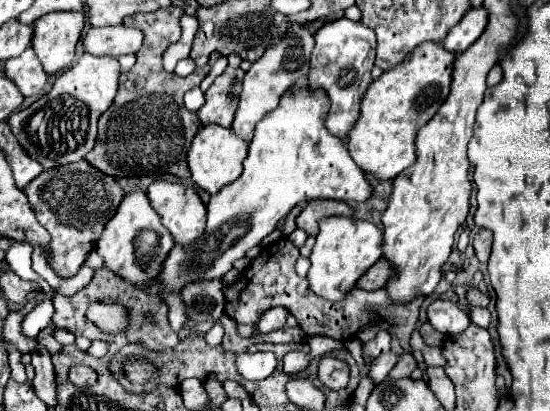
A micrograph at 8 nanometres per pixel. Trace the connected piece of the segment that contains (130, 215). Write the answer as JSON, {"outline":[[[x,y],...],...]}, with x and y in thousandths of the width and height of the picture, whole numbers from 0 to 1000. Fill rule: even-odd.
{"outline":[[[245,455],[235,470],[227,470],[227,484],[220,484],[220,504],[213,504],[205,533],[198,533],[198,543],[191,547],[187,572],[176,591],[176,616],[191,630],[191,650],[202,655],[209,669],[231,679],[245,698],[260,698],[260,693],[275,693],[278,679],[289,669],[293,640],[300,635],[311,601],[315,601],[315,572],[307,572],[307,562],[296,552],[285,513],[278,513],[267,470]],[[260,562],[278,562],[278,572],[285,577],[282,601],[271,601],[267,611],[260,611],[245,591]]]}

